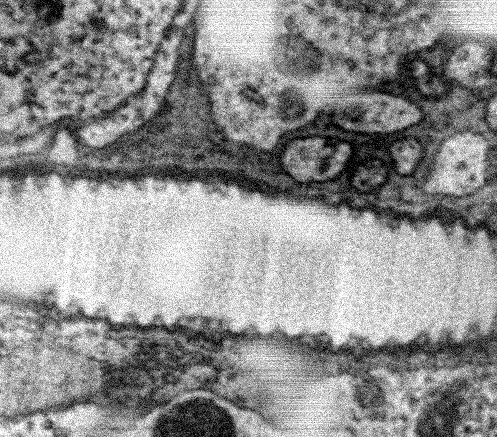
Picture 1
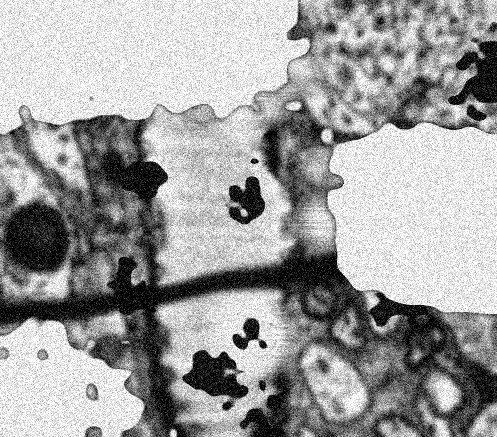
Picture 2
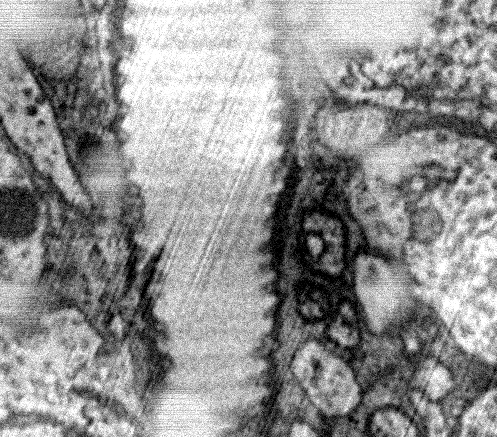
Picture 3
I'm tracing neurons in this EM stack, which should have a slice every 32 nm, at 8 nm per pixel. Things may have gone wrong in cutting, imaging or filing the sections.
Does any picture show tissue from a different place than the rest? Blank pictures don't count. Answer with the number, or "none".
none

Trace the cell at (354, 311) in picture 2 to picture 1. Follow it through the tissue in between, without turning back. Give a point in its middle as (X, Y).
(405, 153)

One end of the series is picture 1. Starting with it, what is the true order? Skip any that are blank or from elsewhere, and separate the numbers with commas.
1, 2, 3

